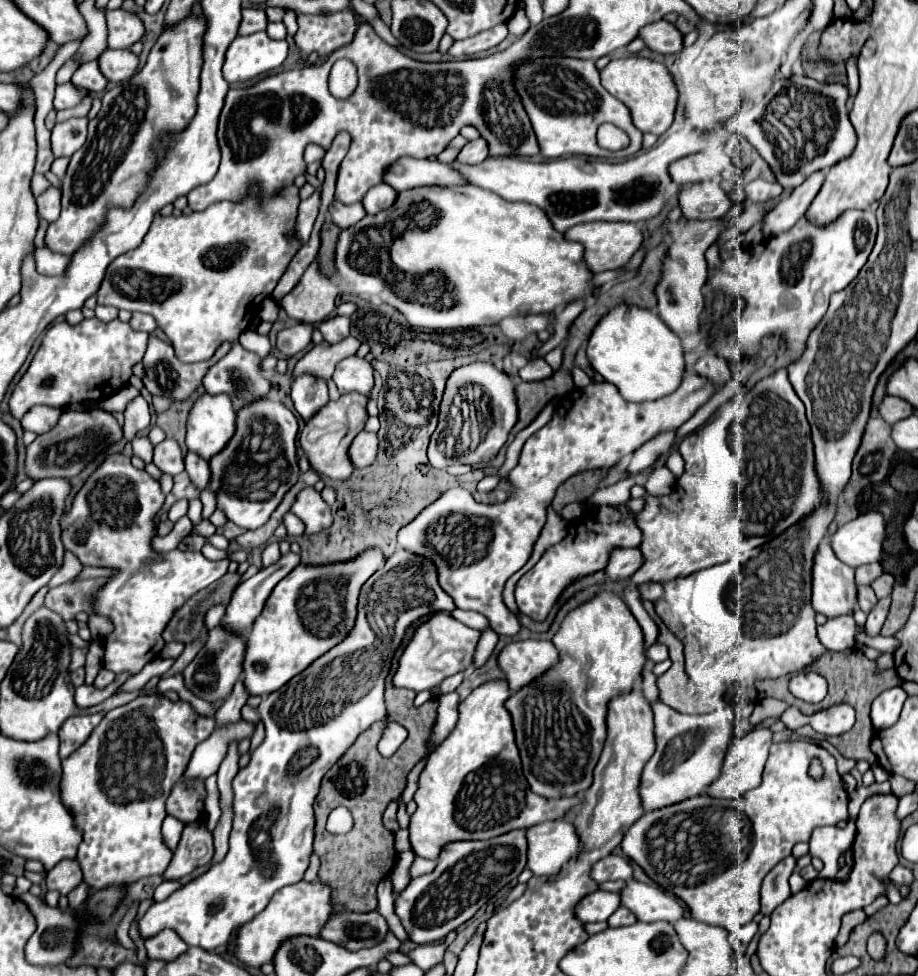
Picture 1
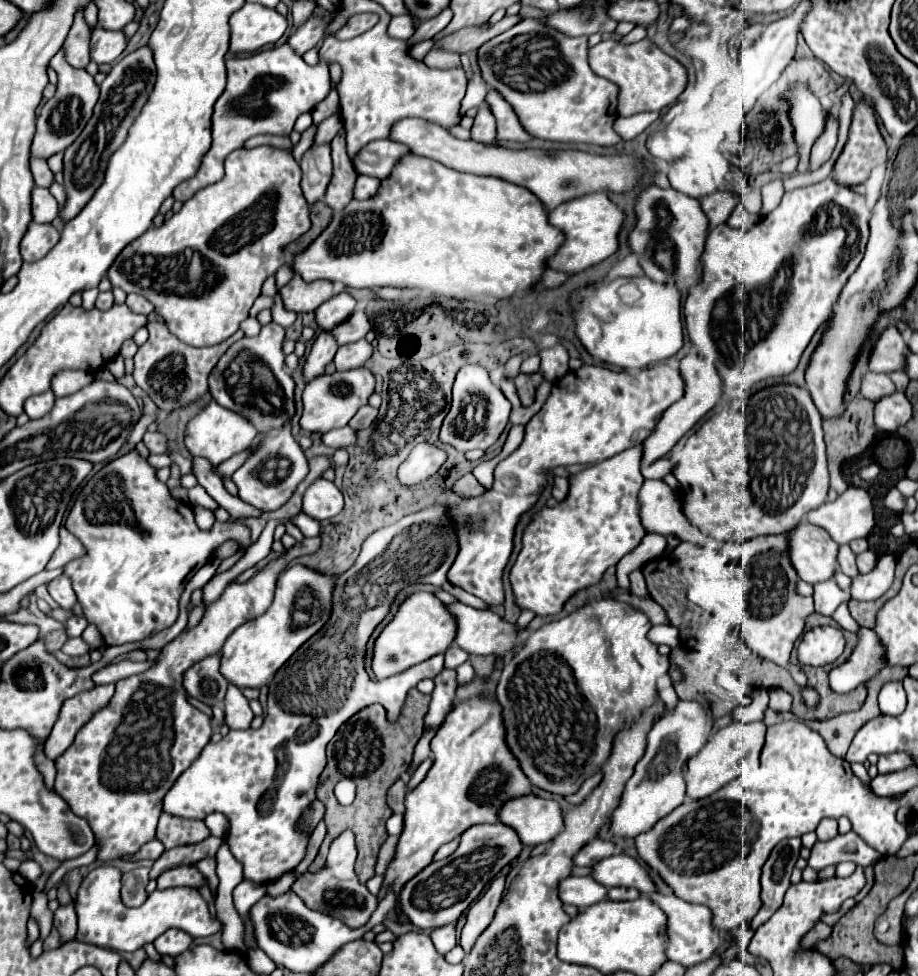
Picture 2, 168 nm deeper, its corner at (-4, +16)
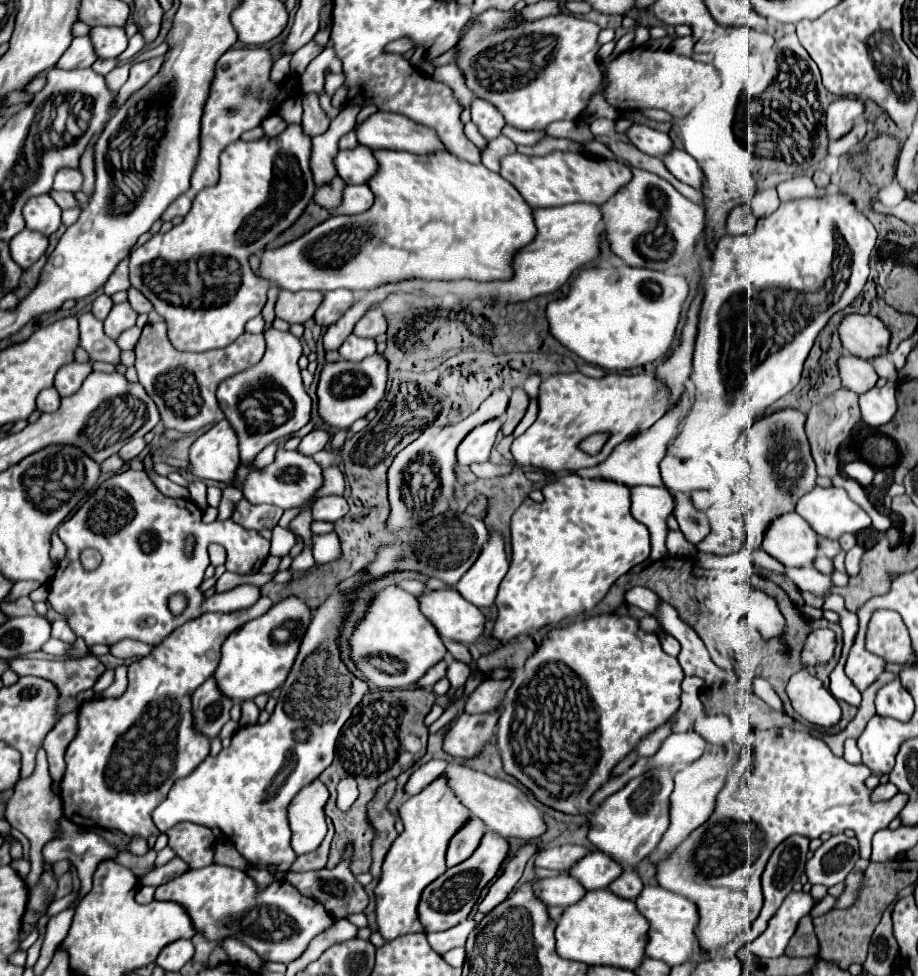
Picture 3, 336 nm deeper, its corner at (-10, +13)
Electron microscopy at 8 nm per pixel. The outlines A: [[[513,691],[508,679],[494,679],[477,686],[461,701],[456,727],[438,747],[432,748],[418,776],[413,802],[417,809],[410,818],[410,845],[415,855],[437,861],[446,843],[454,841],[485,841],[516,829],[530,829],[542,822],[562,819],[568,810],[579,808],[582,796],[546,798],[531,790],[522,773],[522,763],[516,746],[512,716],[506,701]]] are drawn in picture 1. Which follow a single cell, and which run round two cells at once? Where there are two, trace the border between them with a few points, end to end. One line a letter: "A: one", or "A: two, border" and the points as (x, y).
A: one

